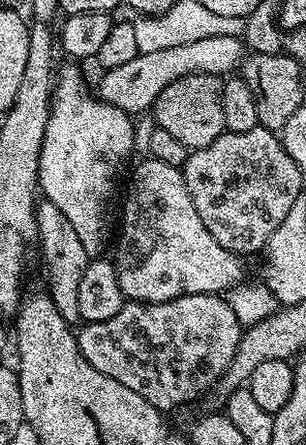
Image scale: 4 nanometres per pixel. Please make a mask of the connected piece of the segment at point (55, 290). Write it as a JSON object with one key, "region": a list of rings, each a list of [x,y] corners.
{"region":[[[46,198],[37,205],[37,244],[39,256],[41,252],[41,260],[45,263],[45,276],[49,279],[49,297],[70,326],[80,325],[82,318],[79,314],[79,281],[83,278],[83,270],[87,270],[91,257],[84,250],[78,234],[75,234],[70,219]]]}

